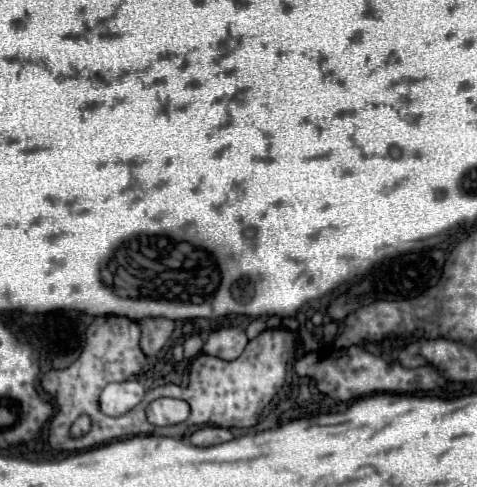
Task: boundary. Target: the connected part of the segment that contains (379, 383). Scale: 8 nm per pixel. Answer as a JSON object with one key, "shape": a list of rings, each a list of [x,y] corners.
{"shape":[[[354,345],[346,349],[320,349],[314,353],[302,355],[294,371],[300,377],[314,377],[318,389],[338,401],[352,401],[372,393],[426,393],[434,391],[434,379],[438,387],[446,387],[446,379],[432,365],[424,365],[418,369],[404,369],[399,363],[389,364],[382,358],[366,353],[364,348]]]}

